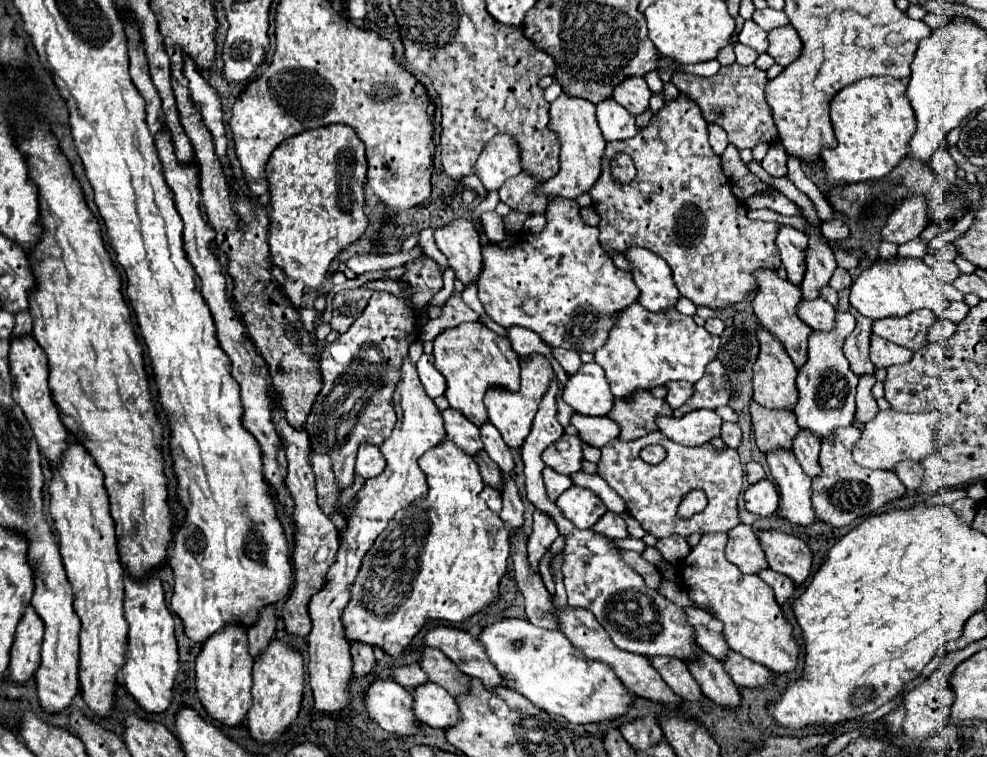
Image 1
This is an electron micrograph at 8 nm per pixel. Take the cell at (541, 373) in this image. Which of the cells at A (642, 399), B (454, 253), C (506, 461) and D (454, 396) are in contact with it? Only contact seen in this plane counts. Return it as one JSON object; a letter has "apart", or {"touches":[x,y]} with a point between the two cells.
{"A":"apart","B":"apart","C":{"touches":[500,434]},"D":{"touches":[502,390]}}

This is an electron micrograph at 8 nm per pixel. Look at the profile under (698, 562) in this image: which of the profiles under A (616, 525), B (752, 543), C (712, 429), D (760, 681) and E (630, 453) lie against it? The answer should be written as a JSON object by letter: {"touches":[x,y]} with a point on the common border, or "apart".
{"A":"apart","B":{"touches":[734,564]},"C":"apart","D":{"touches":[753,660]},"E":{"touches":[714,531]}}

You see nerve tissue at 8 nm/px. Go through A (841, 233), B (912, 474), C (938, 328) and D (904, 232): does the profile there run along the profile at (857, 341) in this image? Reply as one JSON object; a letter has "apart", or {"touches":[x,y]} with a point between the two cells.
{"A":"apart","B":"apart","C":"apart","D":"apart"}

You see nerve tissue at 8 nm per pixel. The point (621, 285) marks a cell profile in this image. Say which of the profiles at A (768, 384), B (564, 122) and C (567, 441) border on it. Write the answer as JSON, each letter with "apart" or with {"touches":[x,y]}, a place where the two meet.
{"A":"apart","B":{"touches":[565,198]},"C":"apart"}

